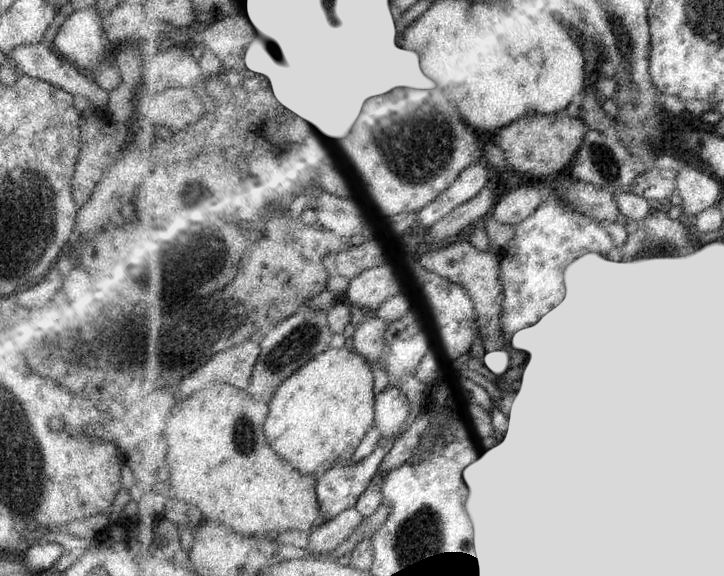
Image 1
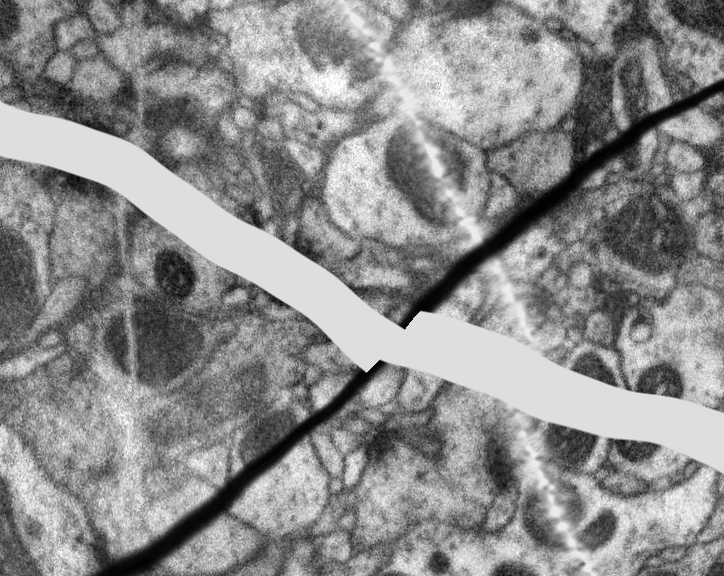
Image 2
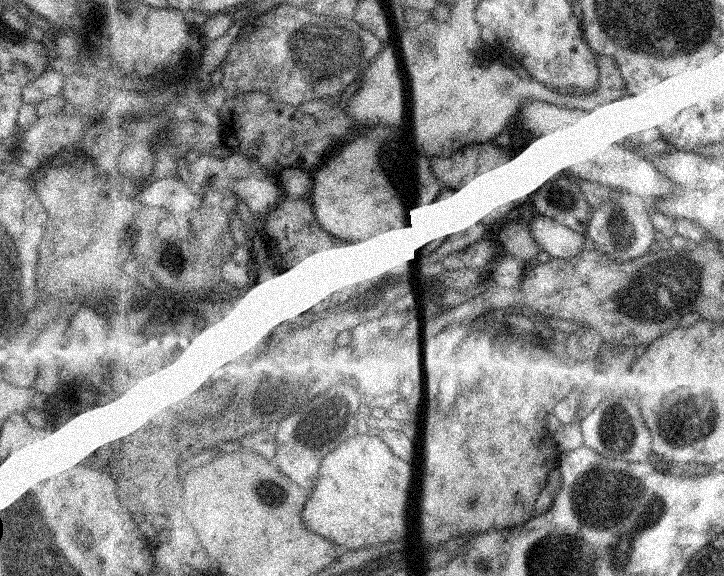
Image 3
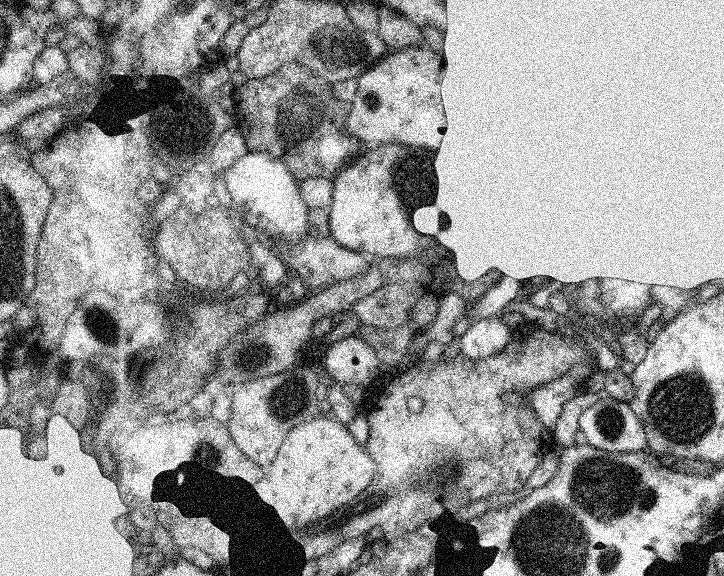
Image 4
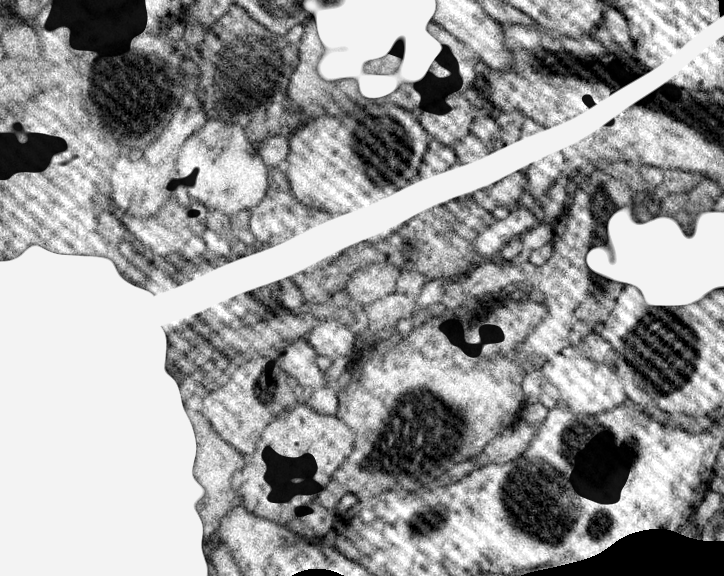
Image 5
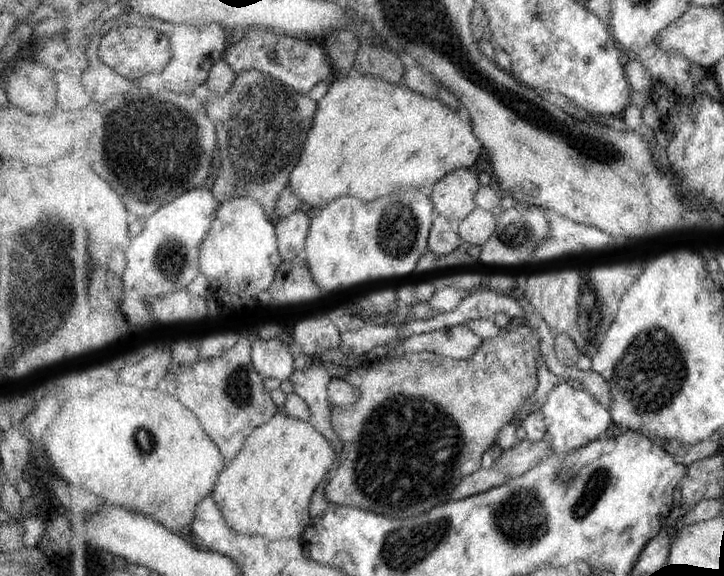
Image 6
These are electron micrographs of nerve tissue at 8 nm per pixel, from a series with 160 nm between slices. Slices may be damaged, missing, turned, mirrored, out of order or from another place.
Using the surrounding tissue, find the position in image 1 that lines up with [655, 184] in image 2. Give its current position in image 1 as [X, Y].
[675, 212]

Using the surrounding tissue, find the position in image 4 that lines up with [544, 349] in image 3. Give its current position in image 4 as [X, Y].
[552, 338]

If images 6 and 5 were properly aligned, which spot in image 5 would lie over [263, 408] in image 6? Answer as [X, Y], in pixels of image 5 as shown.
[286, 409]

